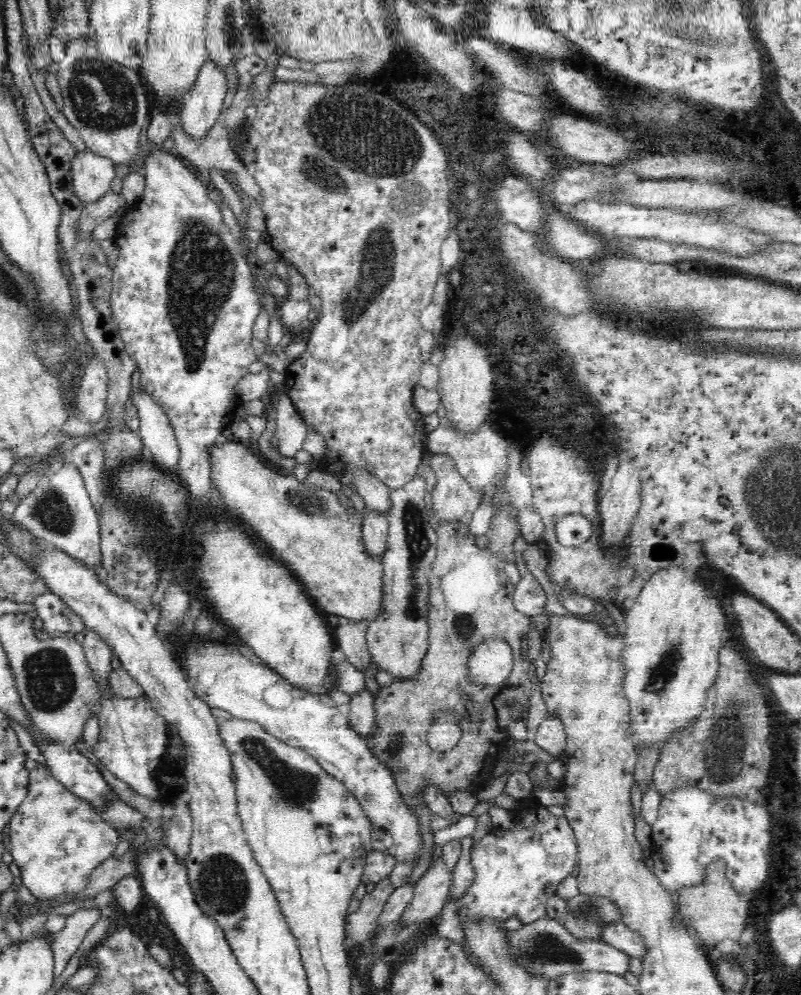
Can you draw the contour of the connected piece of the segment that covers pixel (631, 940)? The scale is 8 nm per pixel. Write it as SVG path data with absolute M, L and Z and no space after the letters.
M622 921L608 922L608 926L601 926L601 938L606 945L618 949L628 956L640 959L646 952L644 940L636 932L627 928Z

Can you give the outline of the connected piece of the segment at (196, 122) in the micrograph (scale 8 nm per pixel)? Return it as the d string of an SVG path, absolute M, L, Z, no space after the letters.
M206 61L184 101L182 131L201 141L218 122L226 98L226 75L216 63Z

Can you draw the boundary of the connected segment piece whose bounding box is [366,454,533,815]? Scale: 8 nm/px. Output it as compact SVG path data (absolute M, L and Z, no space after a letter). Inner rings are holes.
M436 454L434 458L432 458L431 469L434 473L436 473L436 478L438 478L438 484L436 484L436 488L434 488L432 493L432 500L434 500L434 510L436 510L436 516L440 518L440 530L437 531L437 555L432 565L432 570L429 572L429 604L432 605L429 613L429 646L427 648L426 656L422 660L422 664L420 664L420 669L414 676L409 678L403 677L393 677L393 681L390 682L388 686L380 685L378 692L374 694L374 728L370 730L370 734L366 736L366 742L368 742L368 747L372 750L372 753L376 754L384 765L388 766L393 772L393 778L395 778L396 788L400 791L400 796L404 798L404 802L408 805L408 809L412 810L412 815L416 815L416 810L418 810L418 806L424 805L427 806L427 802L425 802L425 788L430 785L434 787L438 787L446 797L450 798L455 792L458 791L472 791L472 794L476 795L477 792L480 792L481 788L486 784L488 780L495 777L493 773L493 769L495 767L496 761L499 760L500 754L502 754L503 750L508 747L508 741L510 740L510 724L515 721L523 720L526 721L524 717L524 712L528 713L529 709L529 700L532 696L532 679L530 679L530 668L532 668L532 659L530 659L530 655L528 653L522 653L522 636L524 636L524 632L528 631L528 625L530 618L528 615L519 612L515 608L515 604L513 603L513 595L512 590L509 589L509 582L507 581L506 572L504 571L502 561L492 553L492 551L488 551L488 554L478 554L480 552L480 547L476 544L476 537L470 534L469 526L472 521L472 515L474 511L480 506L480 491L472 490L472 487L469 486L467 480L465 480L464 476L459 474L459 470L456 468L454 460L450 455L446 454ZM487 640L504 640L508 643L513 650L514 664L512 672L510 676L500 684L500 686L486 686L485 684L480 684L479 682L475 682L469 673L468 661L470 655L474 652L474 649L481 645L483 642ZM444 710L451 710L452 714L456 716L456 722L459 723L460 728L462 728L462 738L460 738L458 744L456 744L455 748L448 750L446 753L436 752L432 750L432 747L428 744L428 733L429 728L432 726L432 723L440 716L440 714L444 713Z

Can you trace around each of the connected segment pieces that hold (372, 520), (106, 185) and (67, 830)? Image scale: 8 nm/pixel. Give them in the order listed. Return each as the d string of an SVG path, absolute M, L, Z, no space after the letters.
M367 508L363 522L364 552L370 557L380 555L382 558L387 549L388 536L388 520L378 513L372 513Z
M90 149L72 158L72 189L84 207L100 200L110 191L115 177L114 164L112 159L98 156Z
M38 767L38 769L29 771L29 785L28 794L25 796L24 802L17 808L14 813L12 820L9 822L9 846L10 853L13 857L13 862L18 865L21 873L21 879L23 880L23 885L30 890L30 892L40 900L40 904L44 901L50 903L49 910L52 909L53 904L64 895L78 896L84 889L87 889L89 885L90 875L94 872L94 869L108 857L112 857L113 852L116 850L117 842L119 840L118 831L113 829L108 823L105 823L100 815L97 814L95 808L91 802L84 801L83 798L76 797L75 794L69 792L67 788L60 781L57 780L55 776L43 767Z

